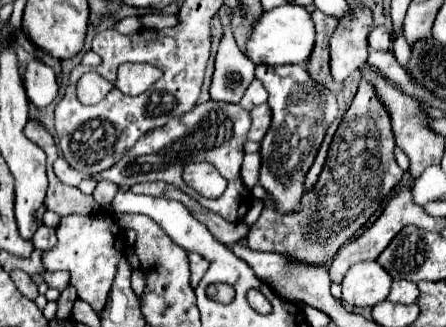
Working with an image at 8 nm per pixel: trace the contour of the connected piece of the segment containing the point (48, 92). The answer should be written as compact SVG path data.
M38 61L28 63L24 73L24 87L30 103L34 103L36 107L50 105L58 95L58 83L54 71Z

